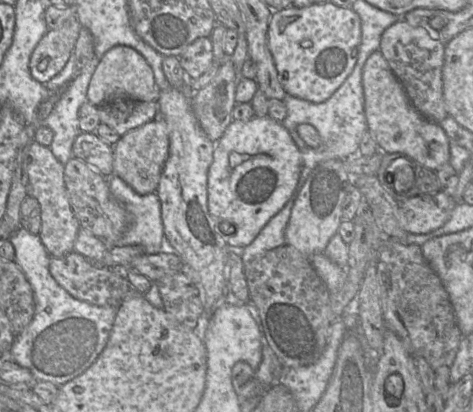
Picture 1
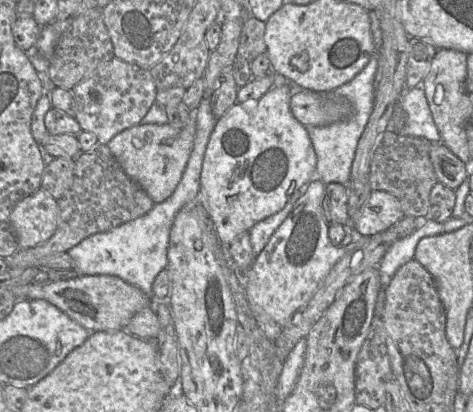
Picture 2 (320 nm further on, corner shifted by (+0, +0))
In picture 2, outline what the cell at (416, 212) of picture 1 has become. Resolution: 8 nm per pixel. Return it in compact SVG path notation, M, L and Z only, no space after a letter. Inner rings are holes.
M372 190L367 201L350 219L350 225L363 236L381 233L404 217L400 201L391 193Z

